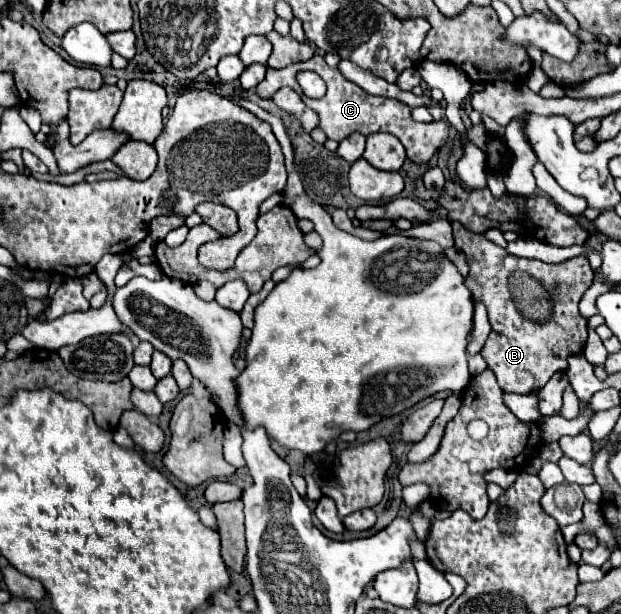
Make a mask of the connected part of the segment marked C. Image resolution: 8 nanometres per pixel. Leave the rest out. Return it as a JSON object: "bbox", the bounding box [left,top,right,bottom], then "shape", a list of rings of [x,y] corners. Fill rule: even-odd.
{"bbox":[256,53,448,165],"shape":[[[316,53],[312,59],[302,61],[302,63],[292,63],[284,69],[268,69],[266,79],[256,87],[256,93],[264,99],[270,99],[280,87],[290,87],[294,89],[298,95],[302,95],[304,103],[314,109],[320,115],[320,129],[328,135],[328,139],[334,141],[342,141],[348,135],[360,131],[362,135],[372,135],[372,133],[392,133],[394,137],[400,139],[400,143],[406,149],[406,155],[410,161],[418,163],[418,165],[426,165],[432,155],[448,141],[448,123],[444,121],[434,121],[434,123],[416,123],[412,119],[410,107],[400,103],[398,99],[388,99],[388,97],[376,97],[376,95],[368,95],[364,89],[360,89],[356,83],[348,81],[338,67],[328,67],[324,63],[324,57],[320,53]],[[304,69],[310,69],[314,73],[318,73],[324,81],[326,81],[326,95],[322,99],[310,99],[302,93],[296,75]]]}

